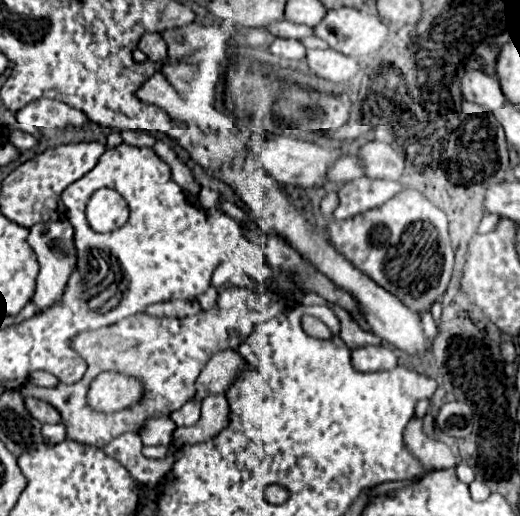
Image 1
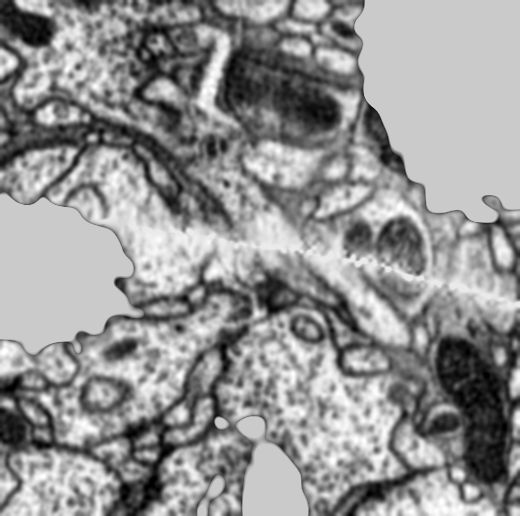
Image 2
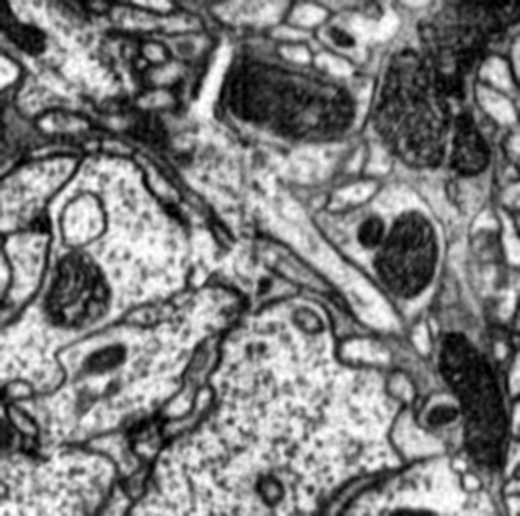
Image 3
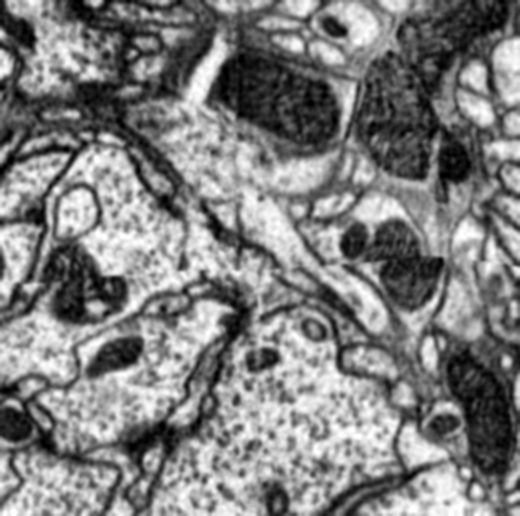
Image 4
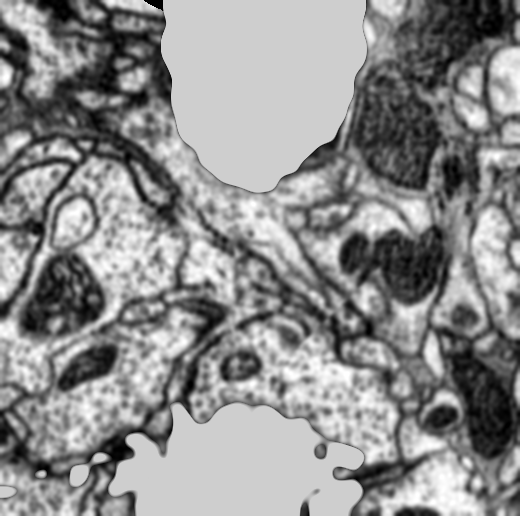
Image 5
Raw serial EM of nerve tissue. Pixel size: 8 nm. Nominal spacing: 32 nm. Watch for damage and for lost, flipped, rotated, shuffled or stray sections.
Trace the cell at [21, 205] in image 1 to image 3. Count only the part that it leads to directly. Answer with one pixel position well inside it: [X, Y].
[19, 202]

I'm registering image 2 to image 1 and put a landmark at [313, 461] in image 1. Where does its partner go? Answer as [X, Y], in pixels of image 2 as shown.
[304, 462]

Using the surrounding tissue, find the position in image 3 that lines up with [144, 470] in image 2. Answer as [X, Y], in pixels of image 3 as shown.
[144, 461]

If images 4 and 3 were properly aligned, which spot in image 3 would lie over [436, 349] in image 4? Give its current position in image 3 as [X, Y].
[431, 340]

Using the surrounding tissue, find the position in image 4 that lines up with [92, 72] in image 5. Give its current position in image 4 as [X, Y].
[93, 63]

